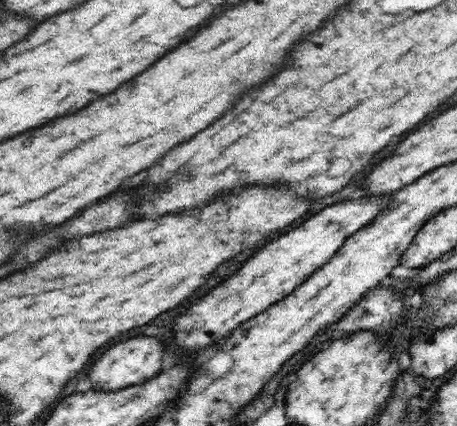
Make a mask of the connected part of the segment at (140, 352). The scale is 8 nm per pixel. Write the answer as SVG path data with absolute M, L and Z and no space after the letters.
M140 336L140 338L132 338L128 342L116 344L110 350L106 350L94 364L92 370L88 374L94 390L120 390L132 384L142 384L148 378L154 378L160 372L160 360L164 358L164 342L160 338L152 338L152 336Z

